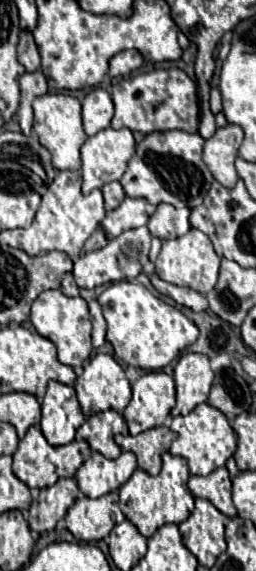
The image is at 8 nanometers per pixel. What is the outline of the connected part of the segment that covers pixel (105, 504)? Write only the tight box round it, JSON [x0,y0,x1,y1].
[67,491,125,542]

